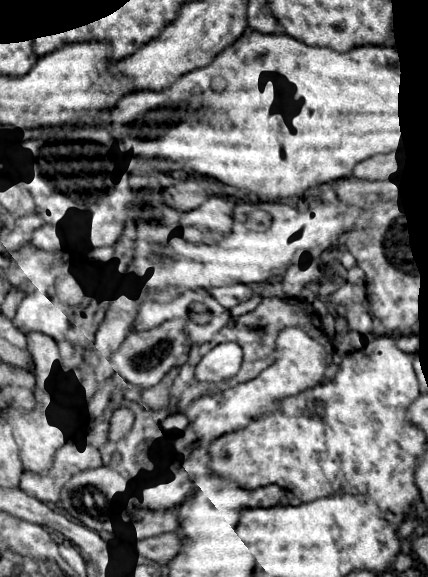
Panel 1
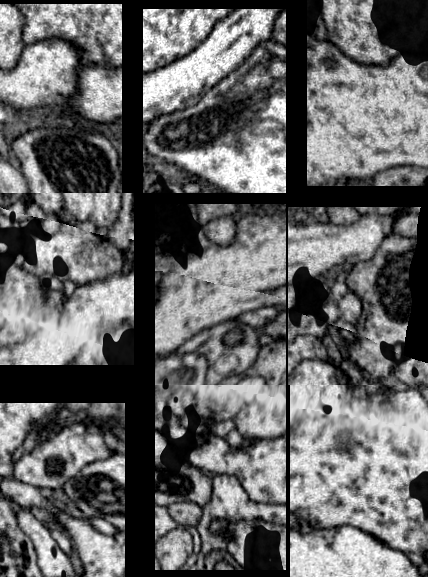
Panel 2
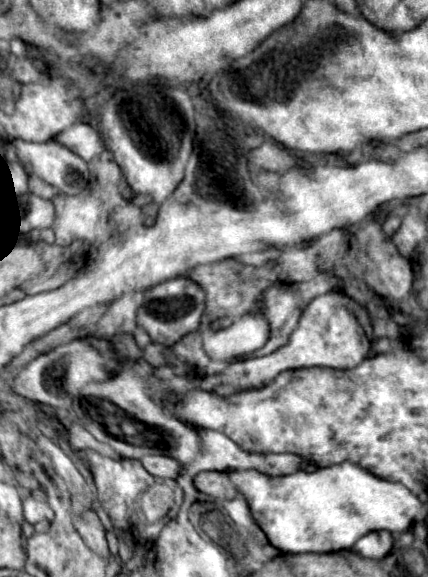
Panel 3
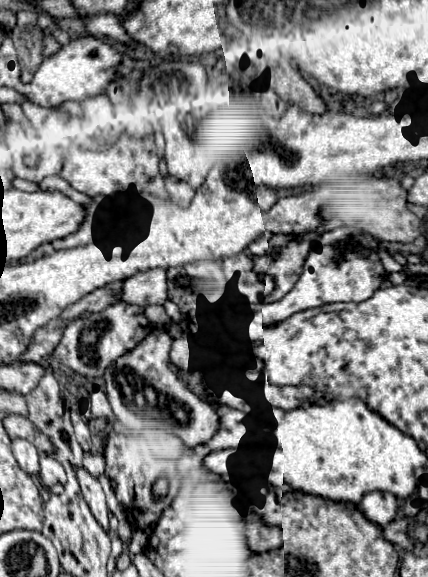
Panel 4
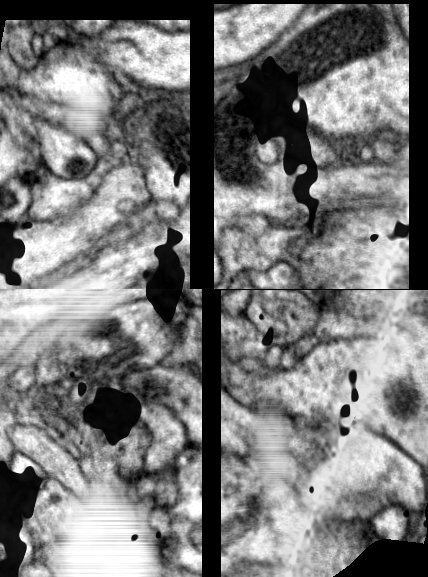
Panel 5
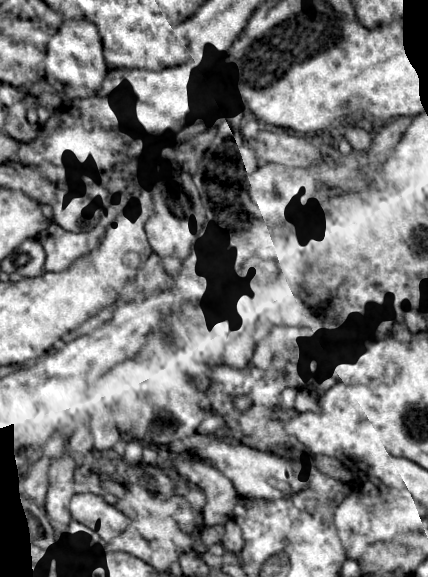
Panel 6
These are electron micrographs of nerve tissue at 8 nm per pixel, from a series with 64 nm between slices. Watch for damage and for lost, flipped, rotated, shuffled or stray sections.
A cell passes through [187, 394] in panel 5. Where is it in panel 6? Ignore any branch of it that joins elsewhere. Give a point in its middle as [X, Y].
[257, 476]

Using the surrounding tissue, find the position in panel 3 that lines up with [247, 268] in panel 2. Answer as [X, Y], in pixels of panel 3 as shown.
[294, 220]

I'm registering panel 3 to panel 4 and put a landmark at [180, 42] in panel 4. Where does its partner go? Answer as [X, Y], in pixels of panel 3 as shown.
[160, 74]

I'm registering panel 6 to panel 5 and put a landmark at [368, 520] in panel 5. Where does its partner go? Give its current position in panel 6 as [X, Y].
[411, 568]

